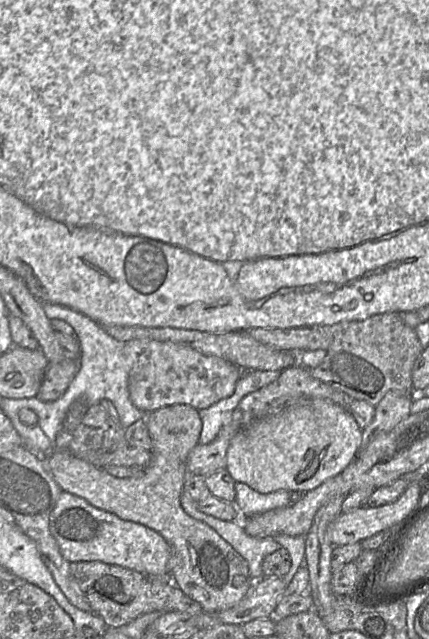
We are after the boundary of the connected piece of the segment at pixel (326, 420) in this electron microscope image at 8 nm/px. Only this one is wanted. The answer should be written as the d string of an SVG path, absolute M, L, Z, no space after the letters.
M304 398L255 420L239 431L229 444L225 469L235 482L245 483L261 494L308 492L341 473L355 459L361 443L362 429L345 407L328 399Z

